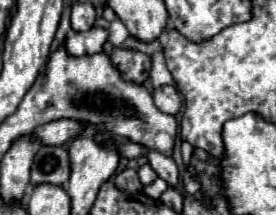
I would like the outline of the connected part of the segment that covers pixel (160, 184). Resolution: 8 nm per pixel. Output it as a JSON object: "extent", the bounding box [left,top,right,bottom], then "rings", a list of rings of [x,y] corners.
{"extent":[144,179,166,199],"rings":[[[156,179],[154,183],[150,183],[148,187],[144,187],[144,193],[152,199],[158,199],[162,193],[166,191],[166,181],[164,179]]]}

